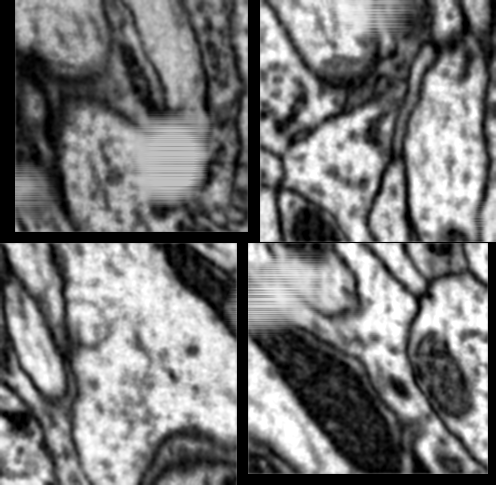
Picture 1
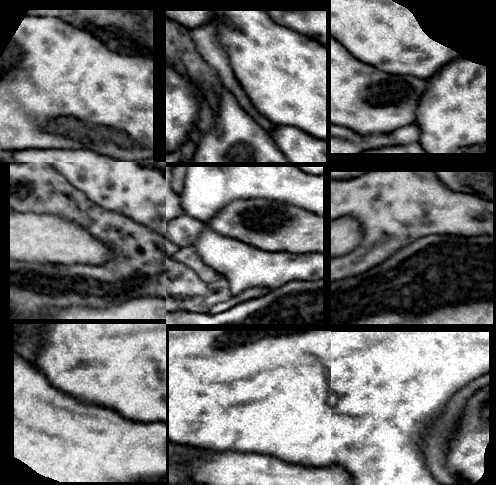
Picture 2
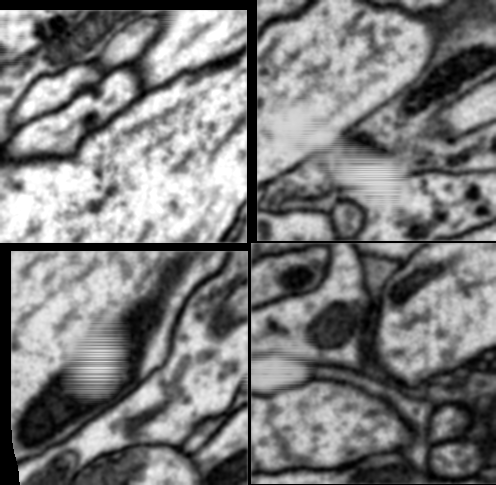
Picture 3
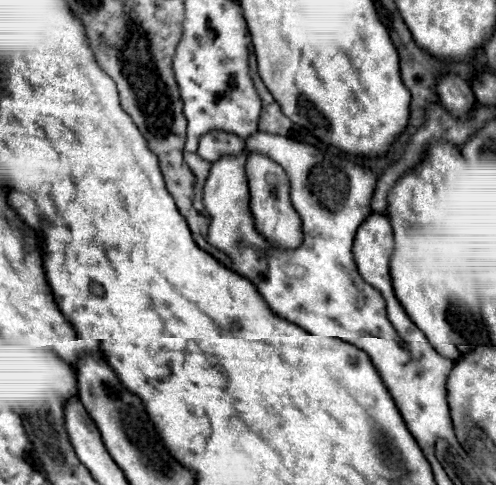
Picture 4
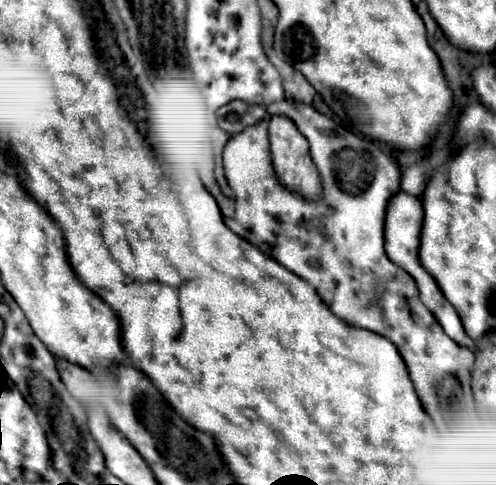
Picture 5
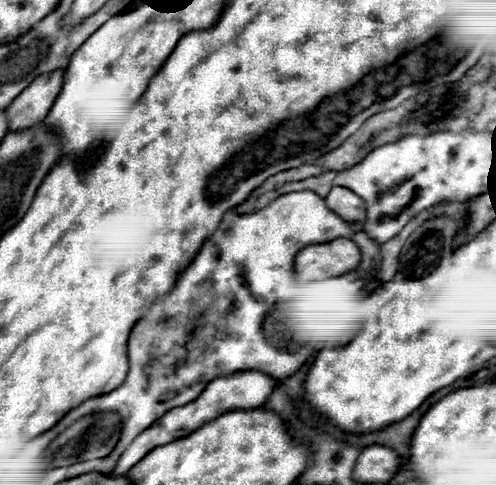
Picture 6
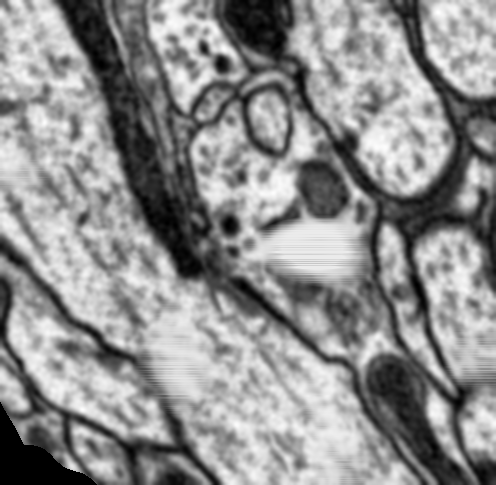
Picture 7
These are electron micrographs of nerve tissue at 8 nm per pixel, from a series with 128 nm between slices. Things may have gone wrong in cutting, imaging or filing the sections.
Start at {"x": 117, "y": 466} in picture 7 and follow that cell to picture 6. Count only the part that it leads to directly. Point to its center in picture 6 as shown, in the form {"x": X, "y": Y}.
{"x": 29, "y": 107}

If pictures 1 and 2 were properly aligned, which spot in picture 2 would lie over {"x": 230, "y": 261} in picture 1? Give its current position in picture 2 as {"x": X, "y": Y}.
{"x": 267, "y": 284}

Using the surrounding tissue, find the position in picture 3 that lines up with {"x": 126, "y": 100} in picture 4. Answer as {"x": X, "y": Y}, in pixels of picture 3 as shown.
{"x": 387, "y": 115}

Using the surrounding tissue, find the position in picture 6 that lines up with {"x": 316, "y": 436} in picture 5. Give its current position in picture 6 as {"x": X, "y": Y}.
{"x": 34, "y": 314}

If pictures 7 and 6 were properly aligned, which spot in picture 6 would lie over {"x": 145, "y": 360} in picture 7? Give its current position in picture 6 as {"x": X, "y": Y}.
{"x": 111, "y": 158}

